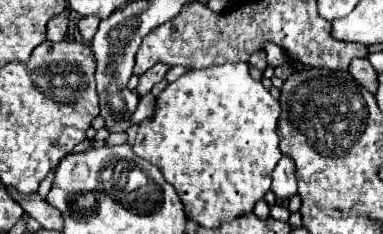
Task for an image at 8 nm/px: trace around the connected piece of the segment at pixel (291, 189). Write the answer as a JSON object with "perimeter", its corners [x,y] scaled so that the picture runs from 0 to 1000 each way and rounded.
{"perimeter":[[[736,671],[710,739],[710,816],[721,850],[757,850],[778,825],[773,808],[773,748],[768,748],[768,697],[757,671]]]}

